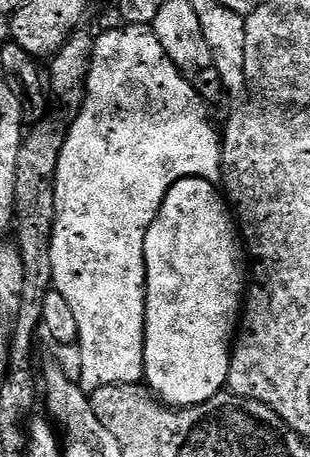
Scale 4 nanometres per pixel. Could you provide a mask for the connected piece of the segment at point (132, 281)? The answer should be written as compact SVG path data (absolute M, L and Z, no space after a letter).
M119 25L116 31L107 31L95 39L95 49L91 52L89 66L85 76L85 94L83 112L79 120L66 132L63 148L57 161L57 177L55 178L55 228L53 229L53 277L54 290L69 301L69 309L73 309L73 317L79 322L79 338L77 347L83 352L79 355L79 375L77 379L84 388L94 389L105 385L121 385L122 383L143 383L143 346L145 345L145 309L147 308L147 266L145 265L145 237L147 230L153 225L169 189L182 179L218 180L223 173L223 144L220 128L215 128L207 107L188 76L182 74L177 65L161 49L161 41L157 41L154 30L147 25Z

